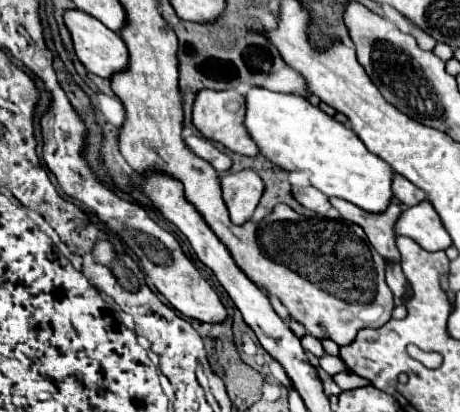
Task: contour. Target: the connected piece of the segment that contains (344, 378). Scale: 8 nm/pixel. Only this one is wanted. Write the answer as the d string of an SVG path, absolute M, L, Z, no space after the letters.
M344 371L344 373L334 375L334 381L336 381L336 385L338 385L342 391L358 389L358 387L366 387L366 385L368 385L368 381L366 381L364 377L358 377L358 375L352 373L352 371Z

